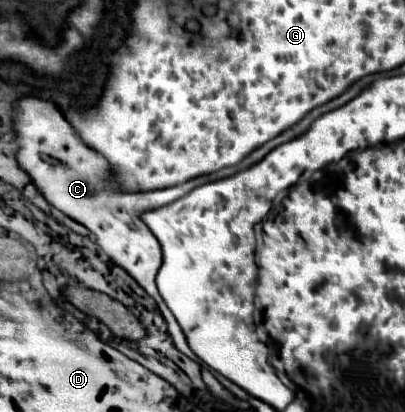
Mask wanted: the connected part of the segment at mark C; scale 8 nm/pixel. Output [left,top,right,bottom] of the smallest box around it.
[16,73,386,349]

